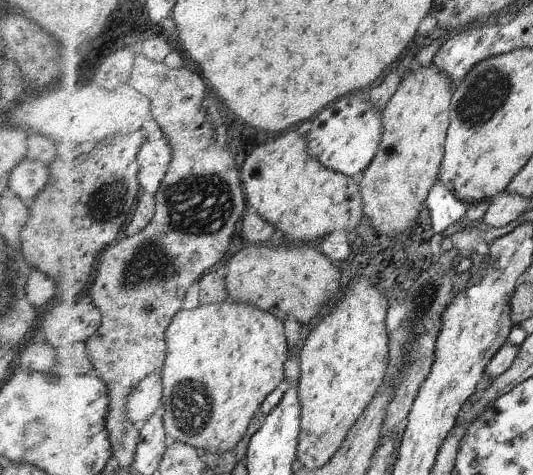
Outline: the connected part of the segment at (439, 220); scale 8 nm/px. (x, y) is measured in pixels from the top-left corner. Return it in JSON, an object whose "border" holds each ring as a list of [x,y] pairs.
{"border":[[[440,181],[432,187],[425,205],[429,211],[434,234],[442,234],[452,223],[456,225],[466,223],[464,214],[468,210],[468,205],[452,195],[452,192]]]}

